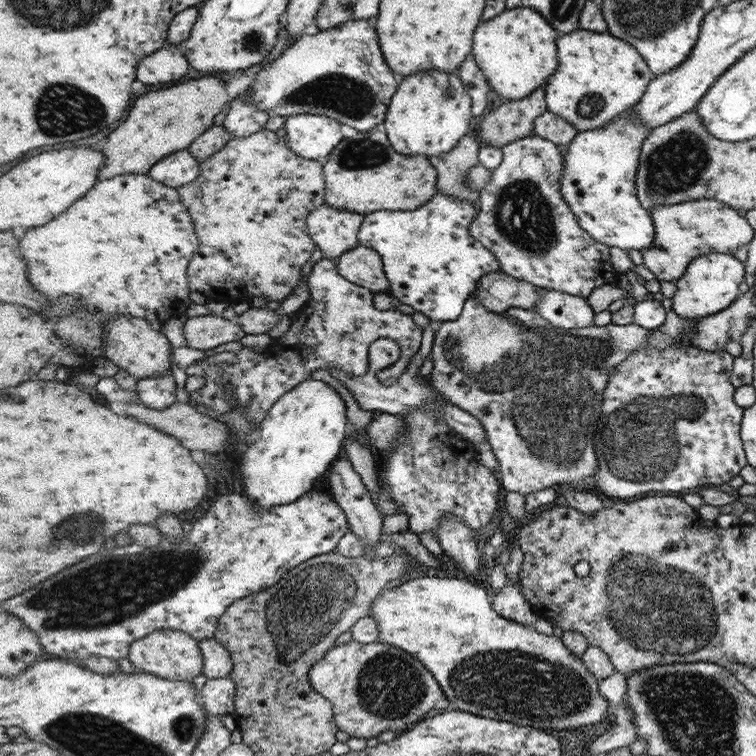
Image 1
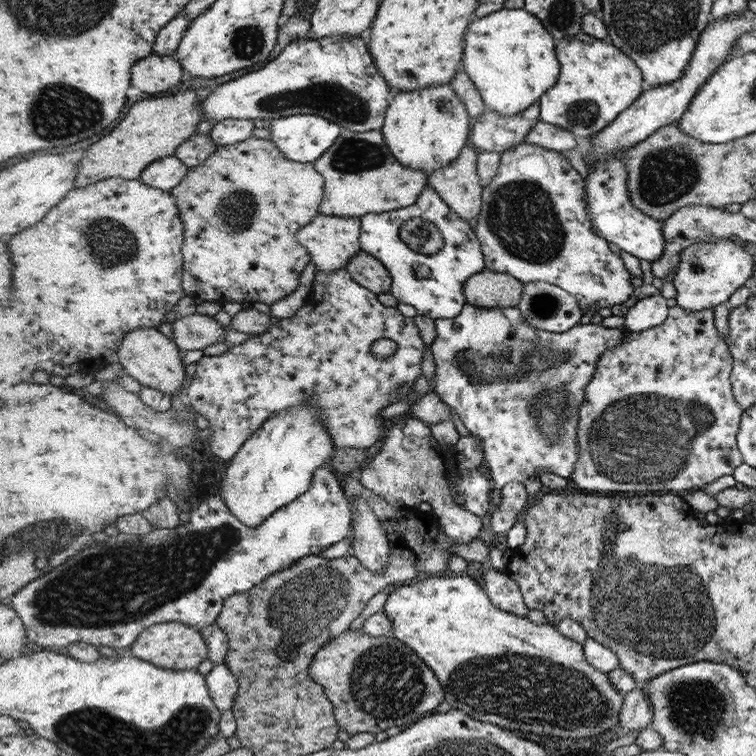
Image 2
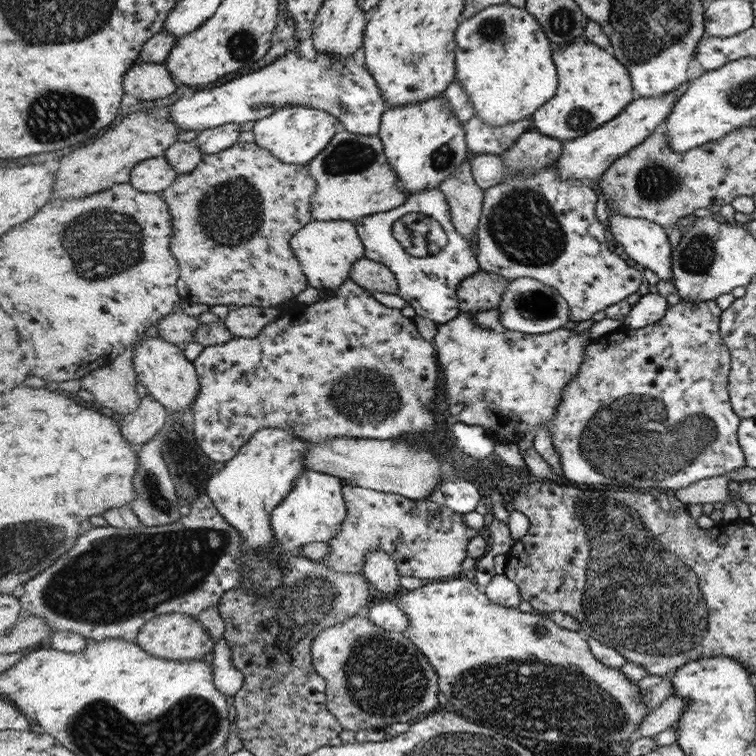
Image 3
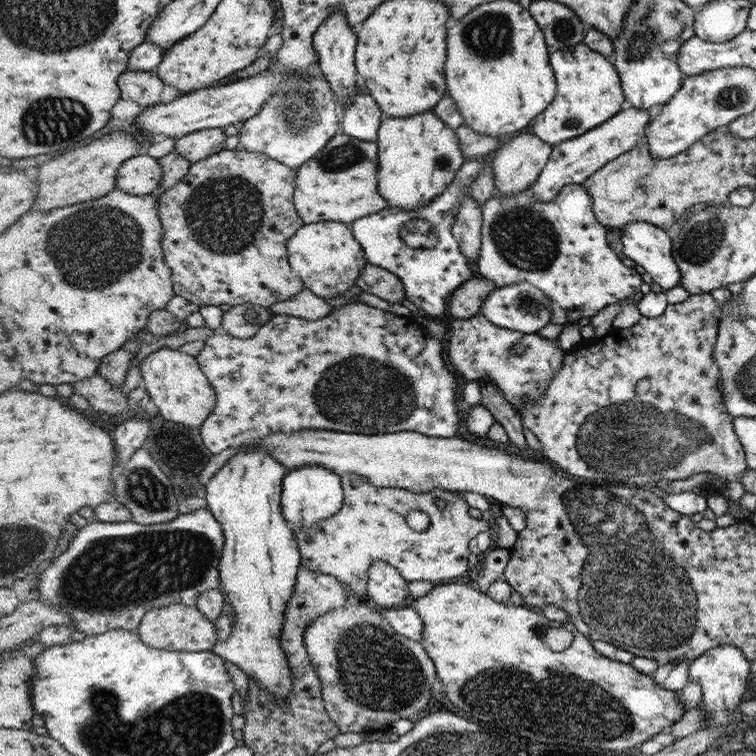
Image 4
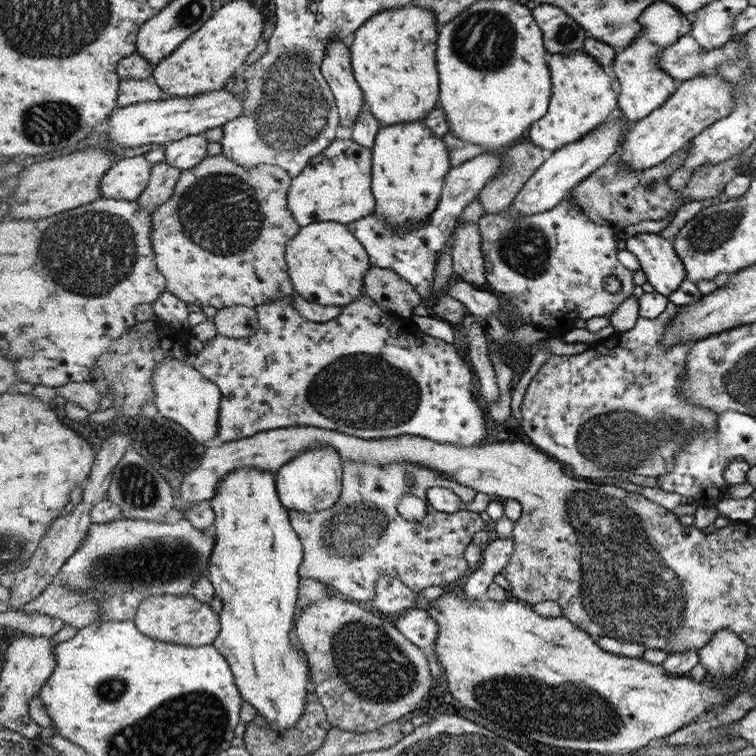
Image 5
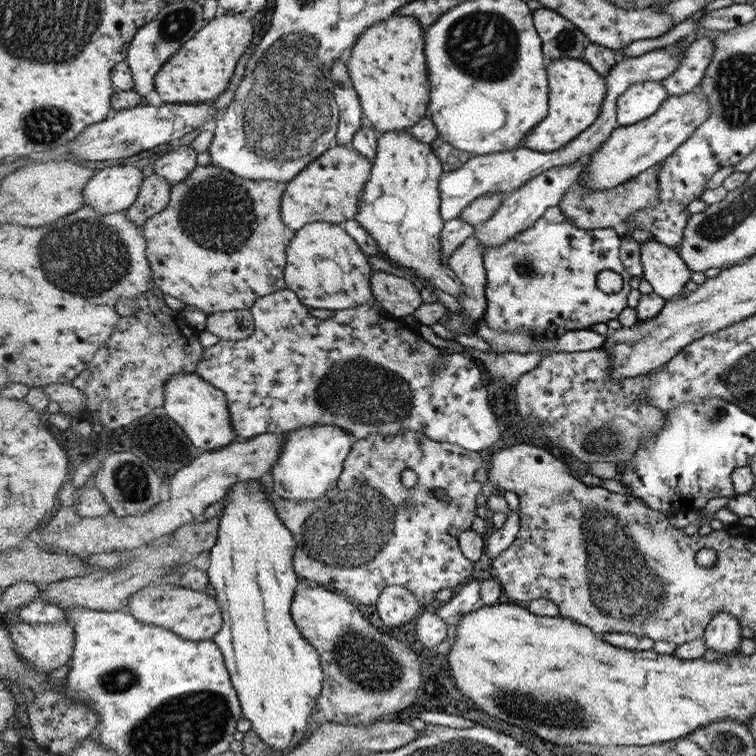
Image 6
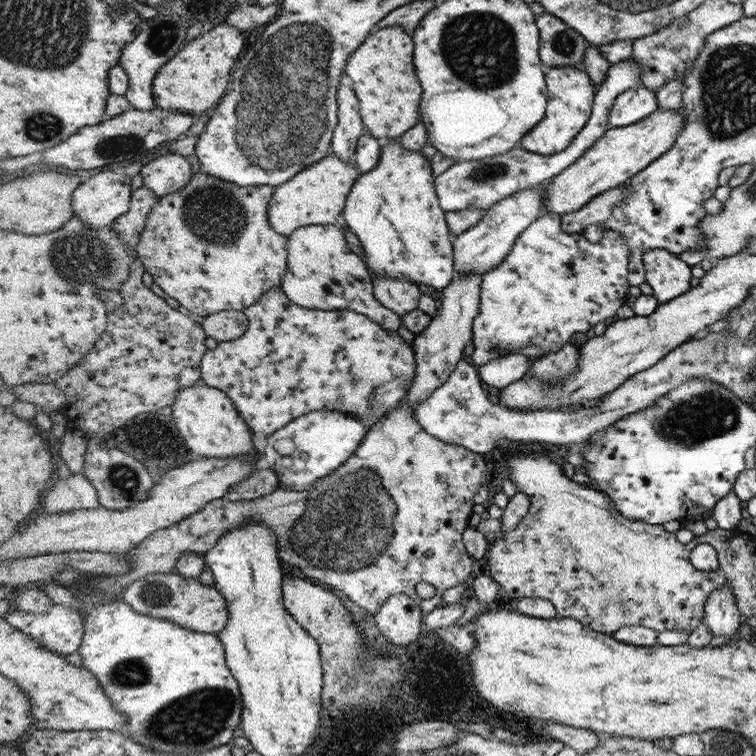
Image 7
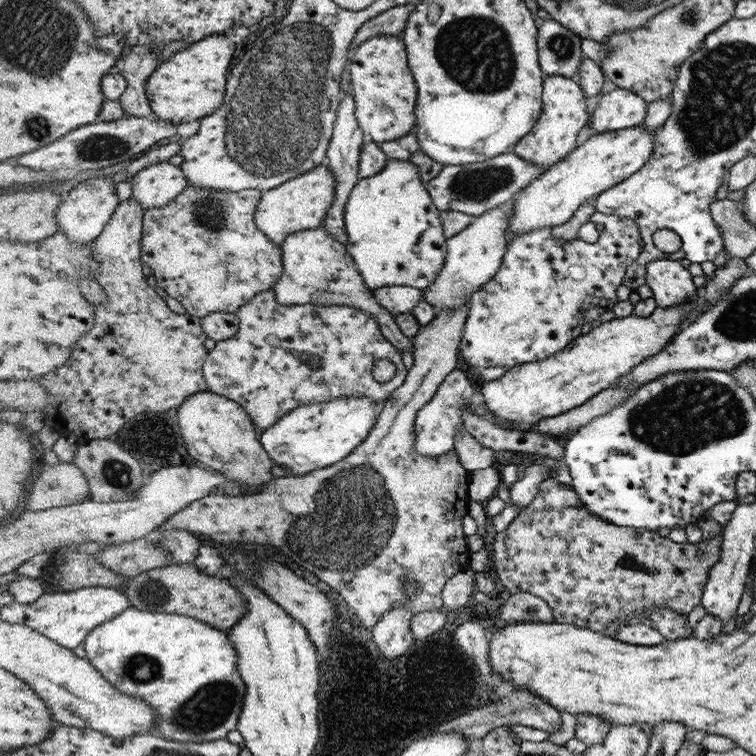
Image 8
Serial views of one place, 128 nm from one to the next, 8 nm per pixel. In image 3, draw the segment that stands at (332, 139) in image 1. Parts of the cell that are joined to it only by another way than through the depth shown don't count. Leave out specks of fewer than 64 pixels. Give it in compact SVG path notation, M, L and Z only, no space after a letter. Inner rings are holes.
M288 105L283 109L268 115L264 121L254 121L252 132L254 142L260 144L260 148L266 148L272 152L272 156L284 162L284 164L297 164L306 166L316 158L335 138L335 134L341 129L341 122L332 113L316 107L304 105Z

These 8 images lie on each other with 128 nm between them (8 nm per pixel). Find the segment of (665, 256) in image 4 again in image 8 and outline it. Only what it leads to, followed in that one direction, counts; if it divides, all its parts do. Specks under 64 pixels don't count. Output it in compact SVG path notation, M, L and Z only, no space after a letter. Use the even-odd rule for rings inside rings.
M653 260L647 265L647 286L659 308L668 309L690 303L697 288L685 262Z

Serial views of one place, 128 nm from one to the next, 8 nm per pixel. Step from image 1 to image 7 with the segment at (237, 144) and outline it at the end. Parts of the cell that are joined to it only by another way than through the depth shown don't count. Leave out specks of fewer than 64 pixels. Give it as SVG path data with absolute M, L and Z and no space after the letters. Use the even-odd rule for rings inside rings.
M199 171L186 188L182 188L180 192L162 197L162 203L154 207L154 211L150 213L147 228L144 230L142 240L138 246L139 255L144 261L146 270L150 272L155 282L165 293L178 300L182 307L201 317L208 318L223 311L243 311L247 307L251 307L272 288L281 287L283 276L287 272L288 238L282 236L280 232L276 232L271 226L271 221L268 220L268 207L271 206L272 195L275 194L275 190L276 186L240 186L232 182L226 182L221 177Z

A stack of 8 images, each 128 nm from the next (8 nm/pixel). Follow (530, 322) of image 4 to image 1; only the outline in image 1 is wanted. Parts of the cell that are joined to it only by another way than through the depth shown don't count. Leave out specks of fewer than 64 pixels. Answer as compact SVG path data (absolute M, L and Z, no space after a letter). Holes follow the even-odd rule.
M544 288L534 310L555 328L573 329L594 325L594 313L585 299Z

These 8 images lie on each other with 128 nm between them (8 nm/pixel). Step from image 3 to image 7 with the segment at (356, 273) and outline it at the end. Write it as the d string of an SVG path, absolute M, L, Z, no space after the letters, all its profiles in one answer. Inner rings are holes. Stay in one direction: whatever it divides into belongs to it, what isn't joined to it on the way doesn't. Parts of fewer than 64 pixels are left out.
M376 279L374 281L374 296L378 301L401 317L408 312L419 309L421 292L419 286L403 279Z

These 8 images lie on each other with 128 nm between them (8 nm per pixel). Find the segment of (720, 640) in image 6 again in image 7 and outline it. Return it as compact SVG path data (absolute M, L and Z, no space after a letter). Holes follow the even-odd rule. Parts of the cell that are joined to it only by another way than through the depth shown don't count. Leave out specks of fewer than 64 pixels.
M724 583L712 595L704 605L703 623L712 631L712 636L728 635L732 638L740 626L740 612L734 599L734 591Z

